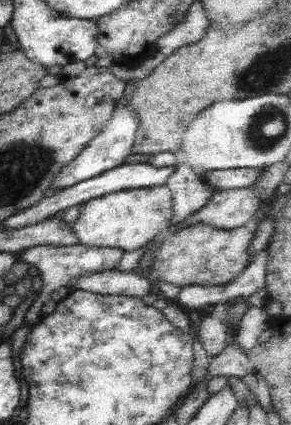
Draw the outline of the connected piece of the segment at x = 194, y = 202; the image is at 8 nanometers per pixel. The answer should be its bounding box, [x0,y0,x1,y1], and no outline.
[164,164,214,230]

